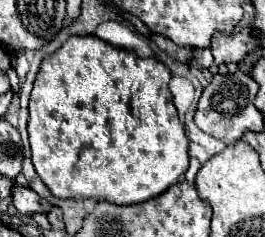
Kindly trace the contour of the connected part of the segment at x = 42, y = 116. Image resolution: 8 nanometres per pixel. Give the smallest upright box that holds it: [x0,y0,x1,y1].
[28,34,190,204]

